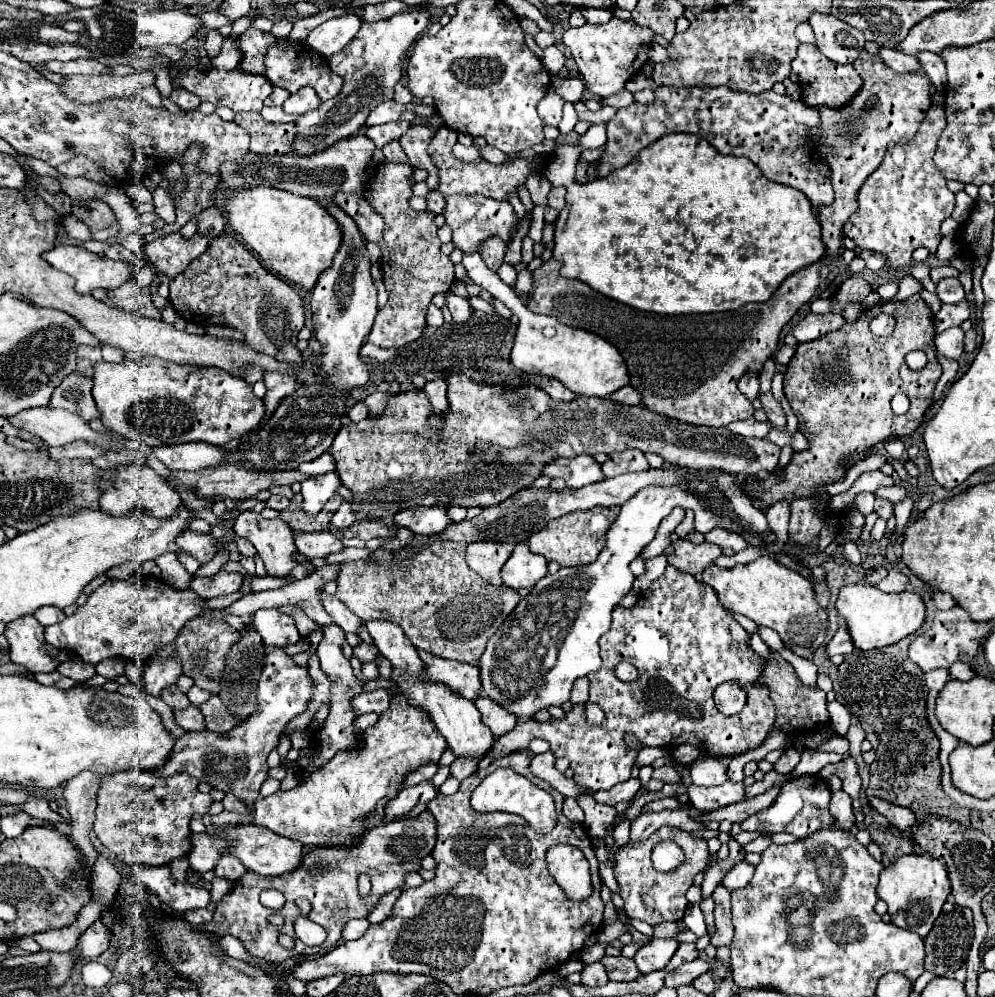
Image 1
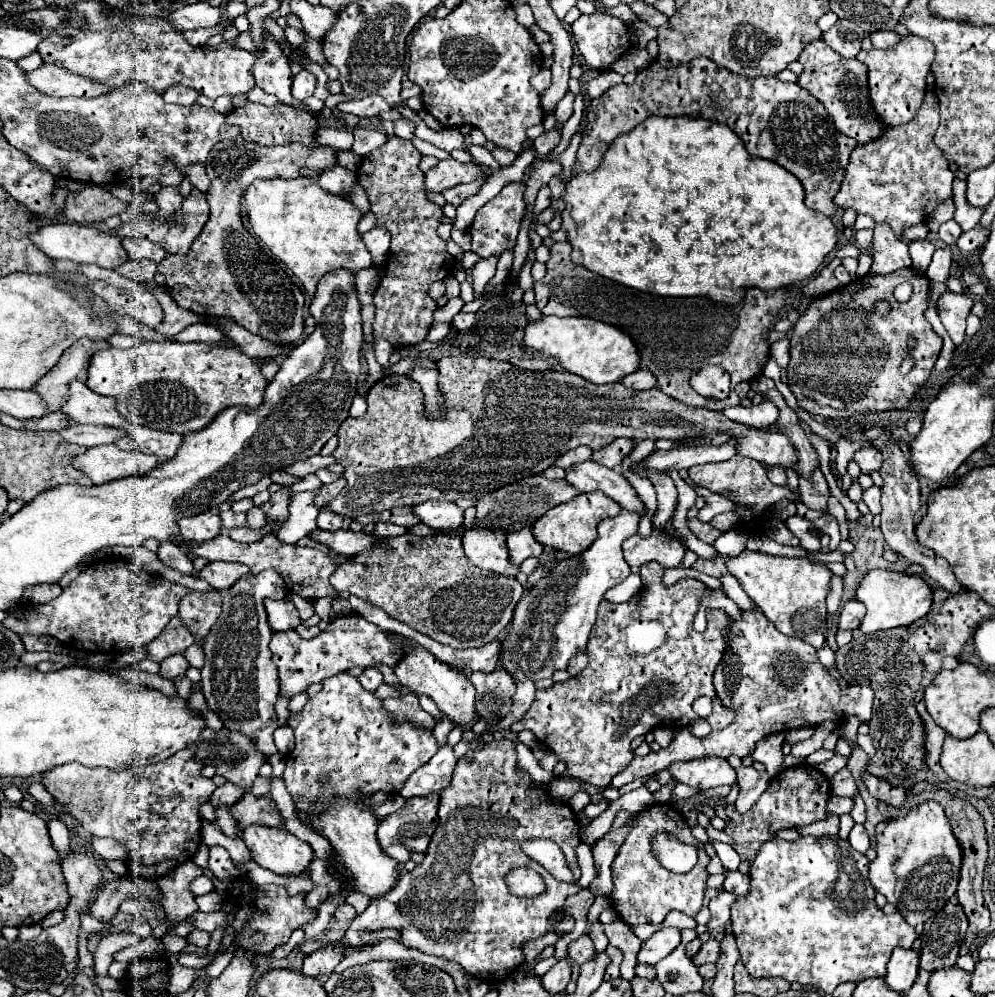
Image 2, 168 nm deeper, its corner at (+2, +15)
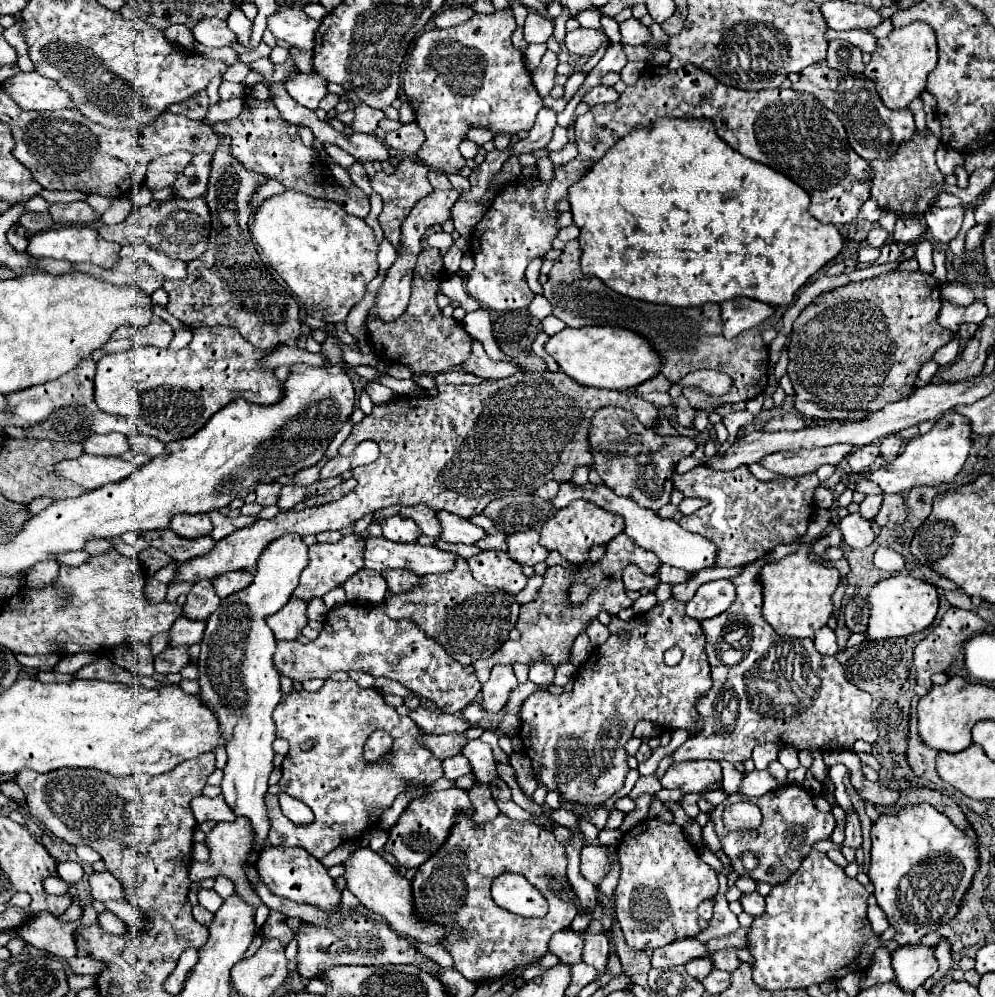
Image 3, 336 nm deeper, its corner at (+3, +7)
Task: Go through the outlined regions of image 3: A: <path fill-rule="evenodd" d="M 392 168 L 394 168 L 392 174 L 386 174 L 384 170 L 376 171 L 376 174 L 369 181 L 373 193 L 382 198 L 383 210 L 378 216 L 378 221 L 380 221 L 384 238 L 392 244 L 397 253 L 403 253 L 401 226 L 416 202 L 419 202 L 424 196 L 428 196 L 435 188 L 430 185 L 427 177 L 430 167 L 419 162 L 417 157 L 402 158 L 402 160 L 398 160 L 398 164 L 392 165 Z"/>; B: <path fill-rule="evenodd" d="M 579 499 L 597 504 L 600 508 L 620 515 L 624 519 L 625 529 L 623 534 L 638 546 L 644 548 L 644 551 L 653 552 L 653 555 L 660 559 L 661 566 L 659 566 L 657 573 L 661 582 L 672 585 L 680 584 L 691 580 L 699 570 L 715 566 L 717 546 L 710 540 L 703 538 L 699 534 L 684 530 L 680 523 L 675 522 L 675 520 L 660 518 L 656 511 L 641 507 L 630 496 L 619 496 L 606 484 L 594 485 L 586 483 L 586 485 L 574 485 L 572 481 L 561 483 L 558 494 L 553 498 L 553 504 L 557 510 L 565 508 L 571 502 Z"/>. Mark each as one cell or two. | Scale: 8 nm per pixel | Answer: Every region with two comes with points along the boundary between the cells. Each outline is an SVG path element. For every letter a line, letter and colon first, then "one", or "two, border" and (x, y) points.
A: one
B: two, border (661, 564), (679, 567), (693, 574)

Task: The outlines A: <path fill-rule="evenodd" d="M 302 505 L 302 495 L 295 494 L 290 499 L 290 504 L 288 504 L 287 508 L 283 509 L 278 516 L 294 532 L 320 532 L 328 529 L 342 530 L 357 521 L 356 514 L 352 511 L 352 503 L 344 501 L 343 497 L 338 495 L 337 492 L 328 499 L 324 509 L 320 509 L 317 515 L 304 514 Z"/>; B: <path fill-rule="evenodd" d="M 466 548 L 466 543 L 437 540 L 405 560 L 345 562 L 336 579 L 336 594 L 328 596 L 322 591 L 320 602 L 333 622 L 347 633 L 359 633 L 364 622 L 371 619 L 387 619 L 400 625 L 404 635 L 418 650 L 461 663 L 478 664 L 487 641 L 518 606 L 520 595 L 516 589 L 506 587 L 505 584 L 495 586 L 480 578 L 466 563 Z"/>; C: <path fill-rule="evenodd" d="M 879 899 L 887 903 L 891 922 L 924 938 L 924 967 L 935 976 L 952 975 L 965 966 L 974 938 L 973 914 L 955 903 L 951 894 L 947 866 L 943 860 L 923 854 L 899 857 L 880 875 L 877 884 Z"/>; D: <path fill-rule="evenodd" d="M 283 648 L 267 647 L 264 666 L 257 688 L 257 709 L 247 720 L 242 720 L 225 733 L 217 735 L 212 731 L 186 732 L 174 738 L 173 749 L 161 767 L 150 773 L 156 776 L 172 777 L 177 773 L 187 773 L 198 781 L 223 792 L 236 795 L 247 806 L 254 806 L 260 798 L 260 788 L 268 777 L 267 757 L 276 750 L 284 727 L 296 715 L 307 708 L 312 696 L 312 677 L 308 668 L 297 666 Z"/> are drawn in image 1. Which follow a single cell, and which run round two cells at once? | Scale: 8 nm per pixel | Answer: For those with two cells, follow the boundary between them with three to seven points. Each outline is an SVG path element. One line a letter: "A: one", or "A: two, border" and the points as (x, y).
A: two, border (343, 499), (331, 517), (329, 528)
B: two, border (333, 595), (348, 608), (363, 622)
C: two, border (949, 895), (934, 920), (930, 931), (923, 937)
D: one

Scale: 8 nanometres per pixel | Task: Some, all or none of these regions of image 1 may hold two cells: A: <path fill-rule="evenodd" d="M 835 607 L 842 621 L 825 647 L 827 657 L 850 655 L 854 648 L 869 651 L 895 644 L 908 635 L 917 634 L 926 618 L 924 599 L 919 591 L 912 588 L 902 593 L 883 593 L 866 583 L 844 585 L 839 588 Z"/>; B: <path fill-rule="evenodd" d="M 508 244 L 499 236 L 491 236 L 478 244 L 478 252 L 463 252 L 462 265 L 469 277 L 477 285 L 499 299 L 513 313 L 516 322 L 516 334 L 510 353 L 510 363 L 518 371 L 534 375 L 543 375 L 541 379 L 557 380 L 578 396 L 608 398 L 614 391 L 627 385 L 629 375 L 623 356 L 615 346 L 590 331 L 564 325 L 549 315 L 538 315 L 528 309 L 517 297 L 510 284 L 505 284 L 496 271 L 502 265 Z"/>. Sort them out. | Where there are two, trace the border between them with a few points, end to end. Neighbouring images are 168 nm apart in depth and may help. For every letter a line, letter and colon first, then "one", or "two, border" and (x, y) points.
A: two, border (843, 621), (848, 634), (854, 647)
B: two, border (477, 252), (486, 266), (495, 272)

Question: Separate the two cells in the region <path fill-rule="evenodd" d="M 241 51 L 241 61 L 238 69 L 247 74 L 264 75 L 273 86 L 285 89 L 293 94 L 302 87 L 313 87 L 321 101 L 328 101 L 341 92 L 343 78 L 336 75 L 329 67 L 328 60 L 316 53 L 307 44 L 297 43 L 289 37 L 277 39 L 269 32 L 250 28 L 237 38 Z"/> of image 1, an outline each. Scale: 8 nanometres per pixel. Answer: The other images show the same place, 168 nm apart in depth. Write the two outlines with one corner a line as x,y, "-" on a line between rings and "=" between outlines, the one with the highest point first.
250,28
237,38
237,44
241,51
241,61
238,69
247,74
264,75
266,67
265,55
271,45
277,42
277,37
269,32
263,32
=
289,37
277,40
269,47
264,59
266,73
264,74
273,86
285,89
293,94
302,87
313,87
321,101
328,101
341,92
343,78
336,75
329,67
328,60
316,53
307,44
297,43

